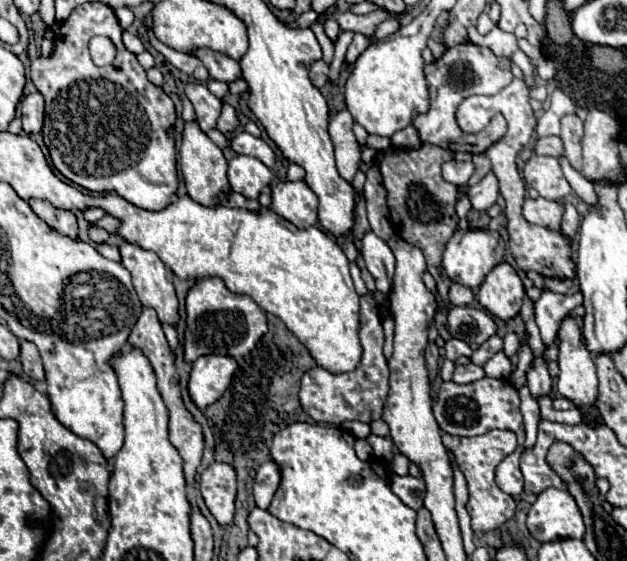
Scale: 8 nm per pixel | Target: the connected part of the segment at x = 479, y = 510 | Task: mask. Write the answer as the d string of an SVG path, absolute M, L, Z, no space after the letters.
M487 431L477 437L453 437L453 435L443 435L443 445L455 455L457 467L467 479L467 489L469 489L469 499L467 499L467 513L471 517L471 529L473 533L477 531L493 531L501 527L507 519L513 517L515 513L515 501L511 495L503 493L495 485L495 467L499 461L515 451L517 439L513 431Z

